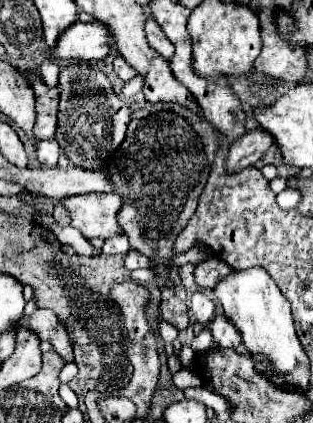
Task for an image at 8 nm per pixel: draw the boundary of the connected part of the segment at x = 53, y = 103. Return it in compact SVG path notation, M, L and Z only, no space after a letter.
M27 75L27 77L37 95L37 119L35 119L33 135L37 141L53 139L59 123L59 89L57 87L49 89L35 75Z

